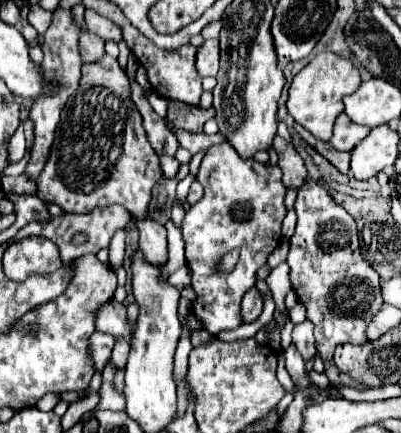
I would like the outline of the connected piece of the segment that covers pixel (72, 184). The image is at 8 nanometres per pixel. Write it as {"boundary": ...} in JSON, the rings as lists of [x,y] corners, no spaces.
{"boundary":[[[105,54],[97,64],[85,64],[81,88],[75,96],[69,96],[61,112],[47,164],[37,180],[37,196],[43,202],[61,206],[65,212],[77,214],[87,214],[97,206],[121,204],[135,218],[141,234],[139,250],[149,262],[165,264],[167,232],[161,222],[149,216],[151,188],[161,176],[159,156],[141,126],[141,114],[135,110],[129,80],[119,62]]]}

